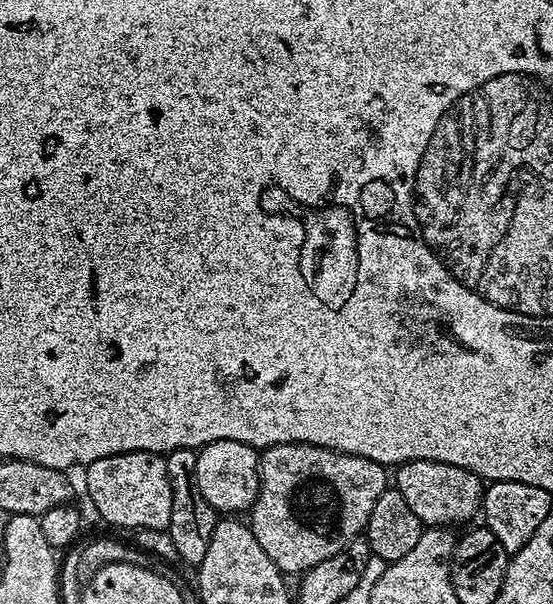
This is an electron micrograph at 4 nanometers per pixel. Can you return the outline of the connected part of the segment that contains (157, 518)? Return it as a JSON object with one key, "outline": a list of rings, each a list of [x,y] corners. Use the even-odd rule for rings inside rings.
{"outline":[[[130,451],[101,457],[86,464],[87,495],[95,511],[115,527],[140,527],[143,531],[166,532],[171,526],[173,489],[163,455],[152,451]]]}

